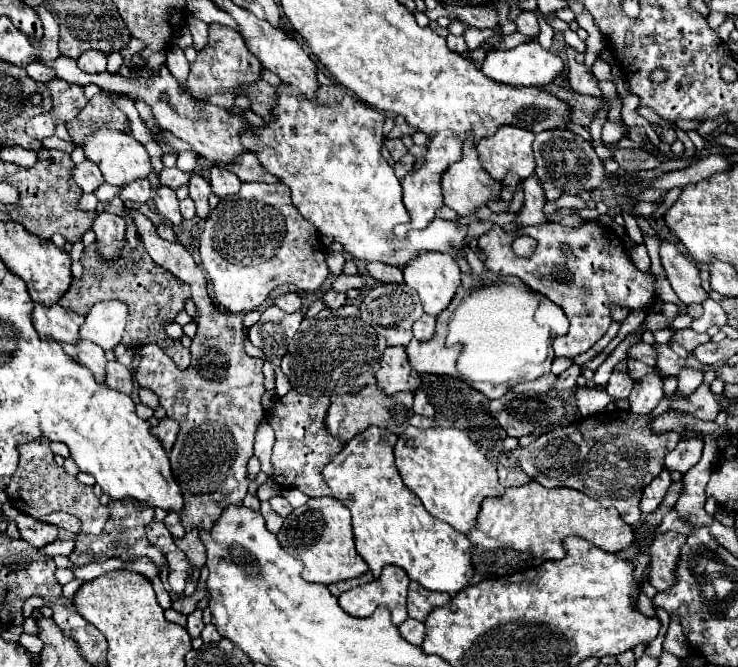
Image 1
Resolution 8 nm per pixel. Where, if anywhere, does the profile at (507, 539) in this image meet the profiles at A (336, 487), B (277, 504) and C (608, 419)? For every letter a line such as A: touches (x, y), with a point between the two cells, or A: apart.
A: touches (471, 552)
B: apart
C: touches (588, 497)

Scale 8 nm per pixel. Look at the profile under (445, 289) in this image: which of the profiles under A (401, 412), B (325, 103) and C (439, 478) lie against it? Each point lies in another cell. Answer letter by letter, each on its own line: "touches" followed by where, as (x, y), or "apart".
A: apart
B: touches (429, 251)
C: apart

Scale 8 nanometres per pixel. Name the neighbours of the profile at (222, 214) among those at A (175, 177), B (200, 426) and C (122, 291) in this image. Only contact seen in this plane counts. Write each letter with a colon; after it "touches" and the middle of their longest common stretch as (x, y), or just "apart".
A: apart
B: touches (213, 298)
C: apart

